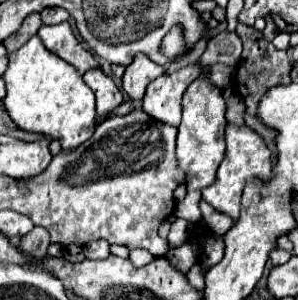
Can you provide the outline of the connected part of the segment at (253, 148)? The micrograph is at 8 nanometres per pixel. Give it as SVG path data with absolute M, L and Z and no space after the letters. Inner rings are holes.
M227 125L225 145L225 157L217 169L217 181L203 189L203 199L237 221L241 211L243 185L247 183L247 177L267 177L267 173L271 171L271 151L265 145L263 137L247 125Z

